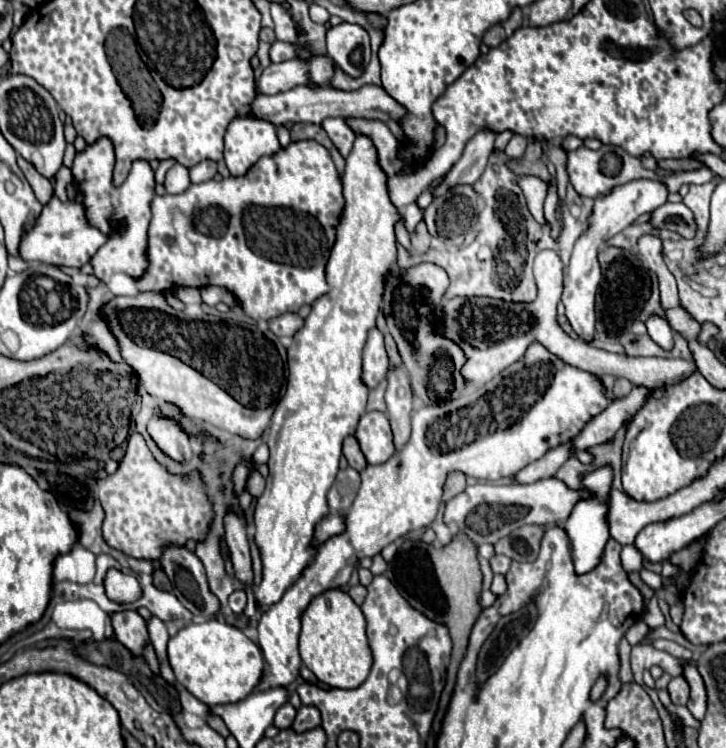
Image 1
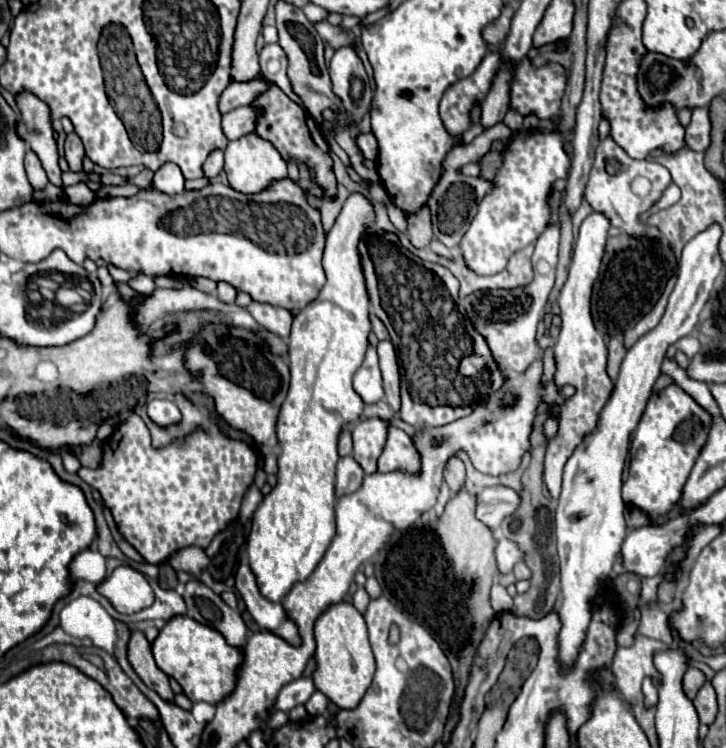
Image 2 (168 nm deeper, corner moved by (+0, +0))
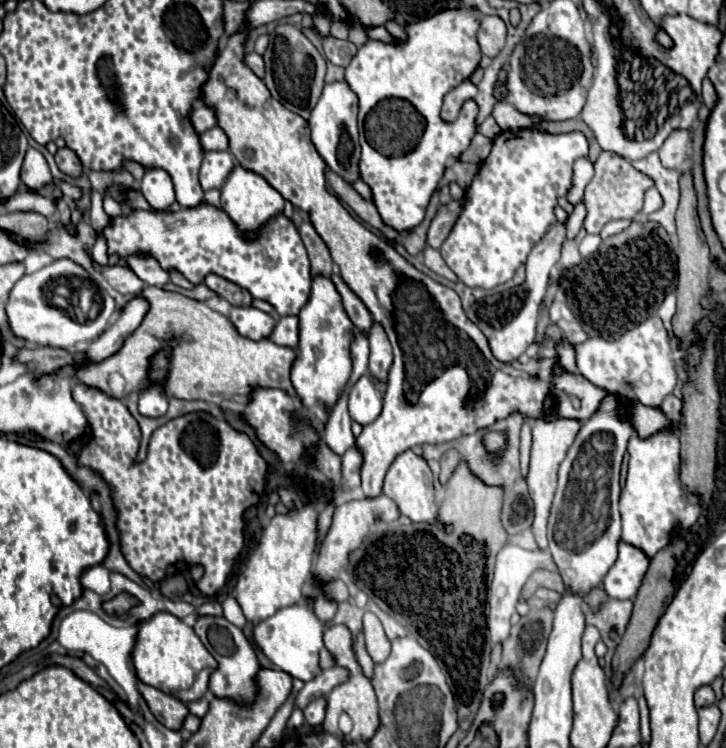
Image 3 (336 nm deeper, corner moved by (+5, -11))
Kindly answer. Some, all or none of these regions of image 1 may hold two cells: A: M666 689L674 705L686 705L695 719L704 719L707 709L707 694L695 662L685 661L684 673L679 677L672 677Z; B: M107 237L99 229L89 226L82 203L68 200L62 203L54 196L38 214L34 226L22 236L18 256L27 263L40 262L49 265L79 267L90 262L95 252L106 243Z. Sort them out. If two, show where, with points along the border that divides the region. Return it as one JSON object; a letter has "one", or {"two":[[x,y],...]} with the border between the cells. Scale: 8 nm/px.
{"A":{"two":[[682,674],[689,688],[686,704]]},"B":"one"}

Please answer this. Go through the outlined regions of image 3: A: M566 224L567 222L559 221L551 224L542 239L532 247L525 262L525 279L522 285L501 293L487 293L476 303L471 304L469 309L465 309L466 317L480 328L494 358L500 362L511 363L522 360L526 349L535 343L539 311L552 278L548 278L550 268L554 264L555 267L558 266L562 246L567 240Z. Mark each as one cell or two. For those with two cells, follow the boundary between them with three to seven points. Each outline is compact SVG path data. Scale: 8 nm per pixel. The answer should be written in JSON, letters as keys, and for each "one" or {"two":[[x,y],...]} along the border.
{"A":"one"}

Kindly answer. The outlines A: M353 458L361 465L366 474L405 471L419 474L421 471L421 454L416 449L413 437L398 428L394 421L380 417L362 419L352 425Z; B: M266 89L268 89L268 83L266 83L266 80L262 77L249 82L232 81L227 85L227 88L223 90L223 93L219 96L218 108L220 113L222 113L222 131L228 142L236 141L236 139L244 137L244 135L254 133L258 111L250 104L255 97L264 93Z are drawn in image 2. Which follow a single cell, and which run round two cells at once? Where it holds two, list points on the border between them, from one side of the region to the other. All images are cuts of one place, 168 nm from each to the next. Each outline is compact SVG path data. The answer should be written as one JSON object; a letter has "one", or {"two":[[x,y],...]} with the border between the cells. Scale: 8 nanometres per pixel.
{"A":{"two":[[394,424],[388,428],[384,446],[377,458],[378,471]]},"B":{"two":[[249,105],[236,106],[222,114]]}}

